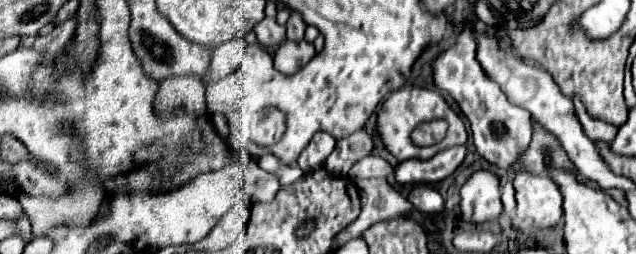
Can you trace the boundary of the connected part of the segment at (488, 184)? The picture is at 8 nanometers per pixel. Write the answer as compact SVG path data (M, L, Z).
M488 170L474 172L460 188L460 198L464 222L484 224L490 220L498 220L502 212L500 182Z

